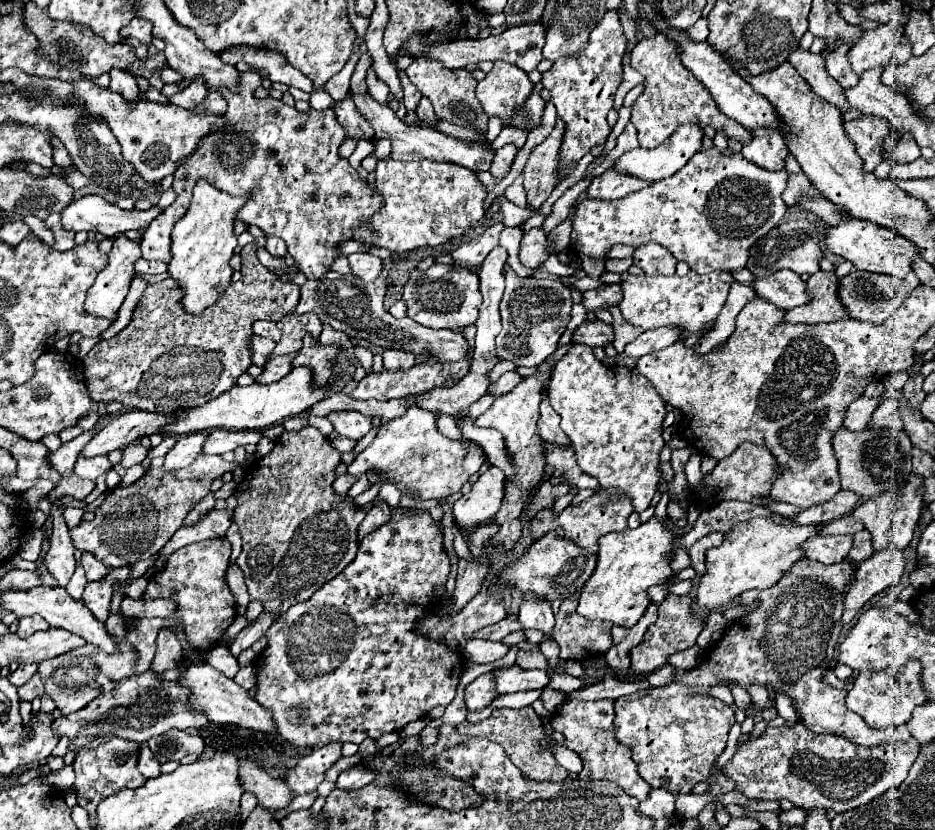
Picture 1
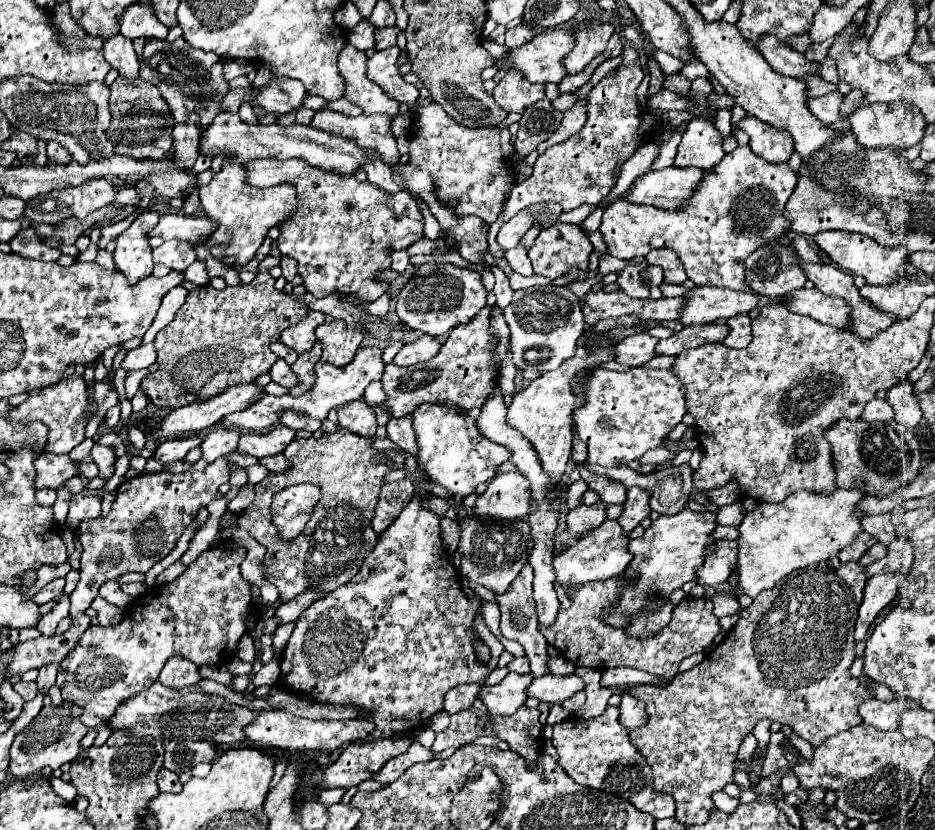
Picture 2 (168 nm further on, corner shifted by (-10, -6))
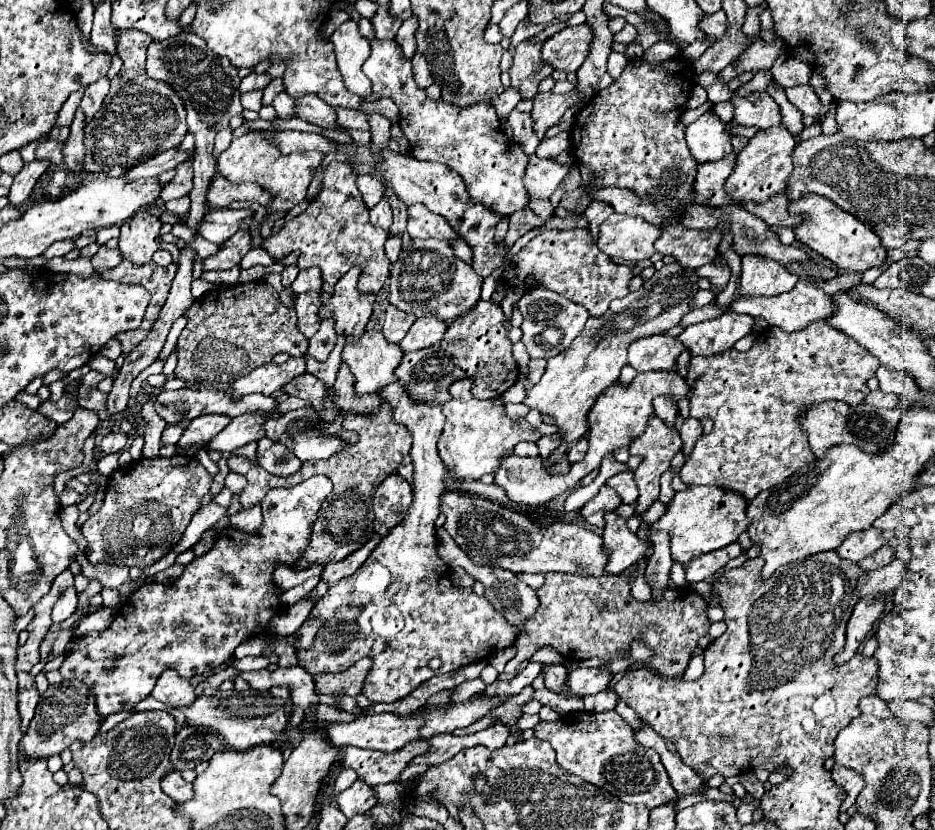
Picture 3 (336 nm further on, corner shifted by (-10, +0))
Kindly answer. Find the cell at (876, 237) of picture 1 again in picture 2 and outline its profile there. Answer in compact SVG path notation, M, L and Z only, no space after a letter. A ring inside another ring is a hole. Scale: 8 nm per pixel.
M830 230L830 232L820 232L816 234L816 244L844 270L852 274L860 274L866 278L868 284L892 284L898 280L900 266L904 264L904 258L908 256L908 250L902 246L896 248L886 248L878 244L876 240L870 240L868 236L854 234L854 232L844 232L844 230Z

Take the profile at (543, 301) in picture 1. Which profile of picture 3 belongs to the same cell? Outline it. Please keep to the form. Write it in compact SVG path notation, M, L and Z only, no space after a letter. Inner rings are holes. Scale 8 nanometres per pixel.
M530 290L518 300L518 308L524 316L522 324L522 342L530 354L530 358L552 358L558 352L566 350L570 342L582 332L582 326L588 320L588 310L582 306L576 306L568 298L562 298L560 294L554 294L550 290ZM556 332L556 334L554 334ZM558 336L558 338L552 338Z

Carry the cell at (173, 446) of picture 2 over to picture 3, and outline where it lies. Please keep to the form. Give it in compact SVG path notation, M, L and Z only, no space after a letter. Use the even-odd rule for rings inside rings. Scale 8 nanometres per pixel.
M206 414L202 418L196 418L192 420L190 428L184 430L182 438L180 438L180 446L188 446L188 444L194 444L194 442L208 442L212 440L220 430L224 430L228 424L230 424L230 416L224 416L224 414Z

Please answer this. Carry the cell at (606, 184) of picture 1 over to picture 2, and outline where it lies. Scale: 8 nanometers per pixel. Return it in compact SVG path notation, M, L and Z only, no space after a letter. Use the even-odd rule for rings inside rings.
M664 168L638 176L624 200L632 204L650 204L658 208L678 206L678 202L690 198L694 184L704 176L698 168Z

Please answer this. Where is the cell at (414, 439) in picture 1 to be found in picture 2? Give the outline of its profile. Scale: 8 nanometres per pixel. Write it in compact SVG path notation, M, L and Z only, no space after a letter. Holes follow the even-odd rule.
M424 403L412 412L412 424L418 444L418 468L424 470L430 482L444 486L452 496L470 496L478 484L492 478L496 468L510 458L510 450L486 440L478 428L474 428L474 420L458 414L458 410Z

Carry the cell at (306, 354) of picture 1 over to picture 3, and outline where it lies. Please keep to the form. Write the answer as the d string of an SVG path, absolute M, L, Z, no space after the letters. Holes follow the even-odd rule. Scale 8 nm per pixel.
M360 266L350 268L336 284L330 302L320 308L322 318L336 320L338 334L350 334L358 338L366 330L366 322L372 314L374 294L362 292L358 288L358 278L362 274Z

